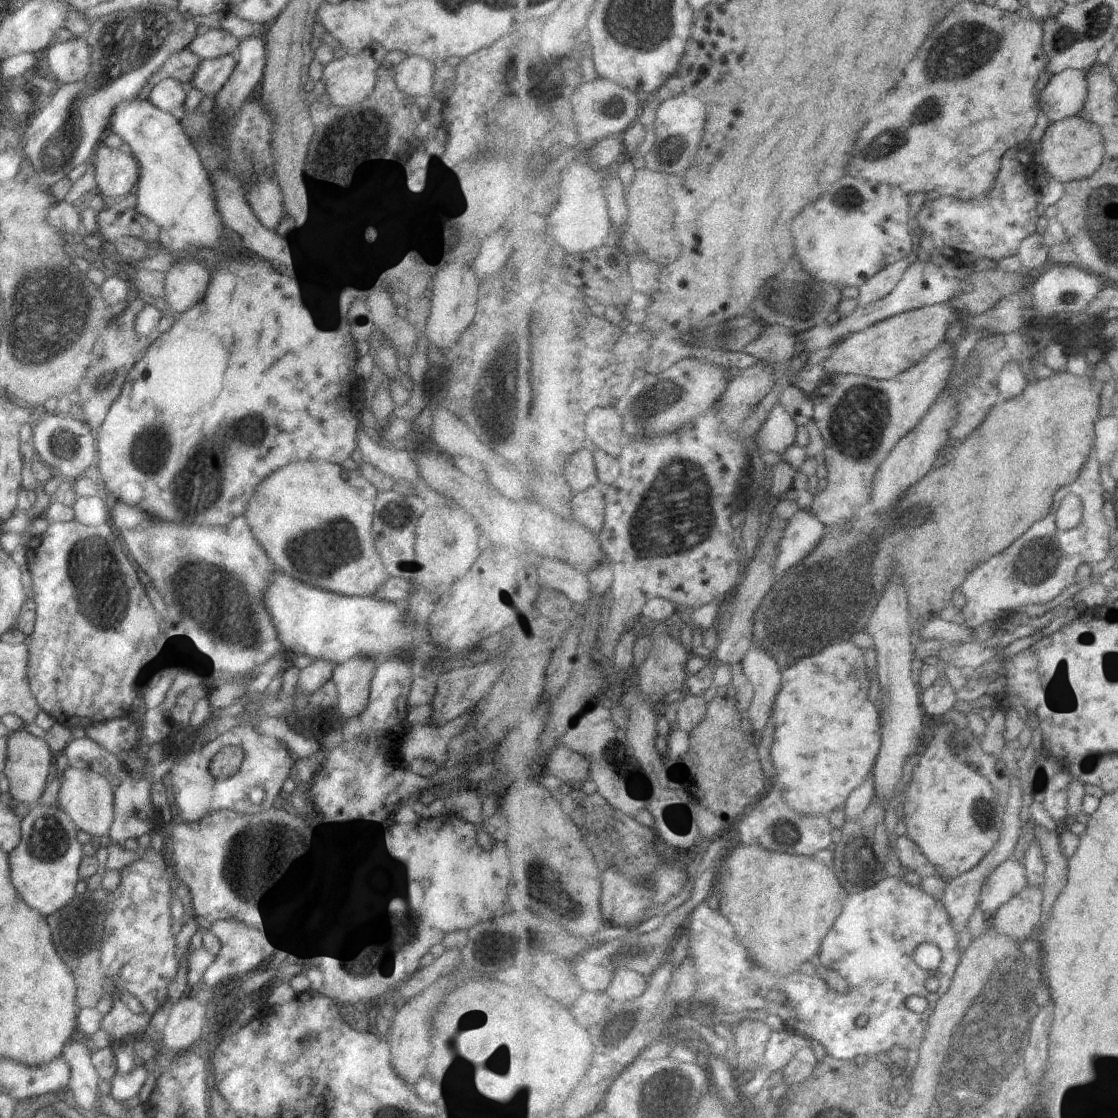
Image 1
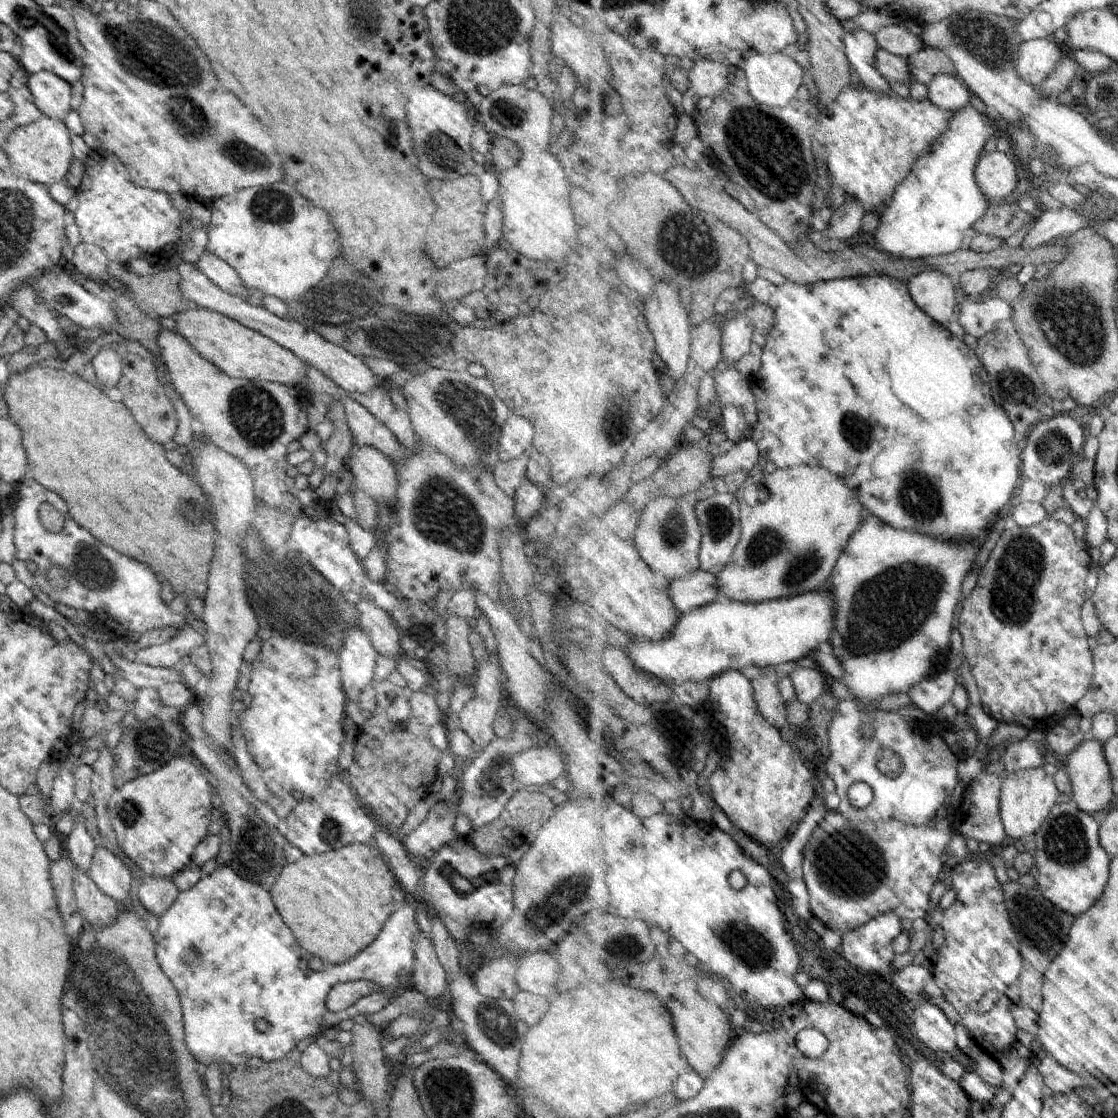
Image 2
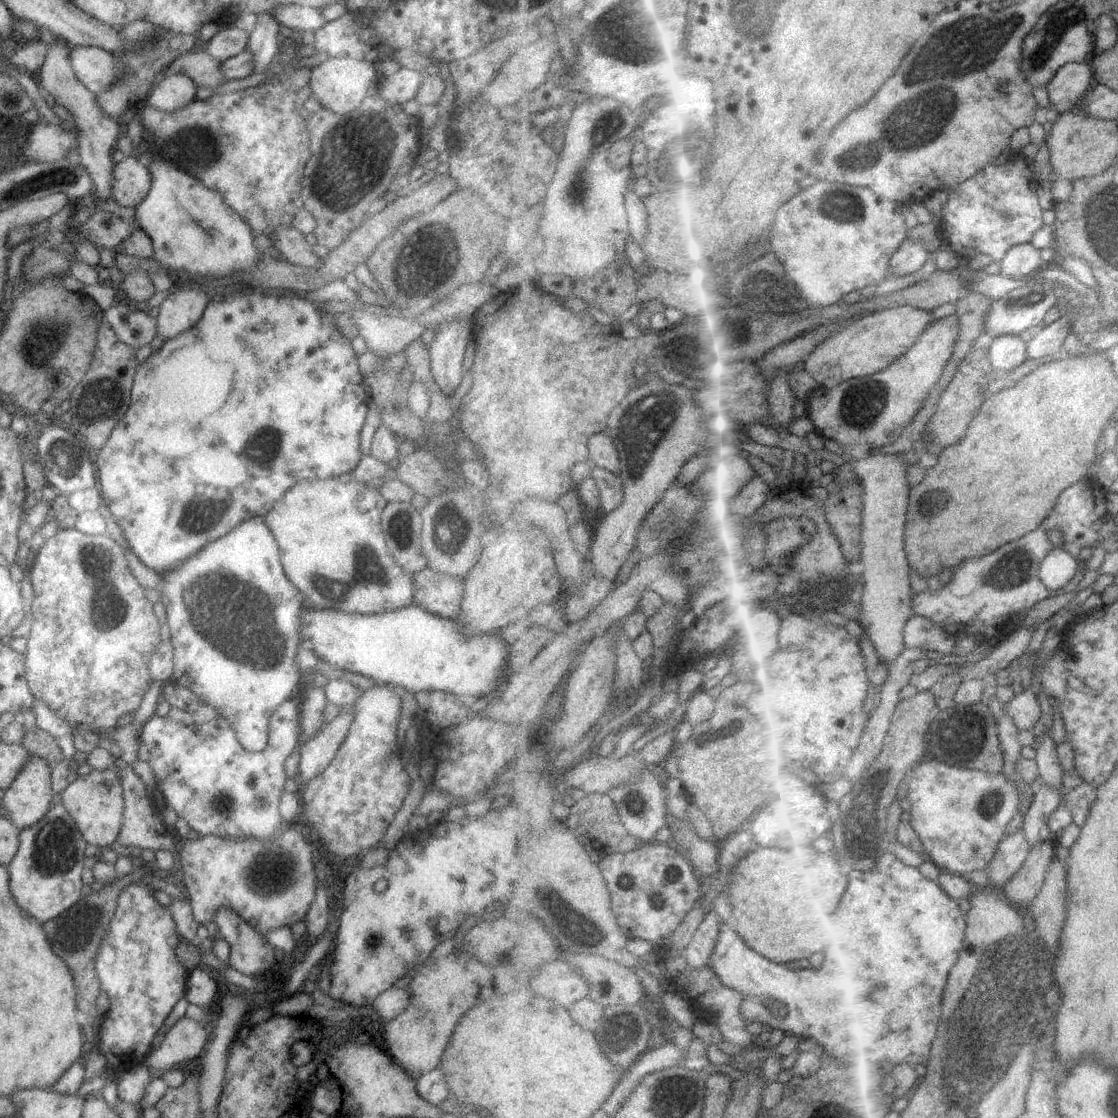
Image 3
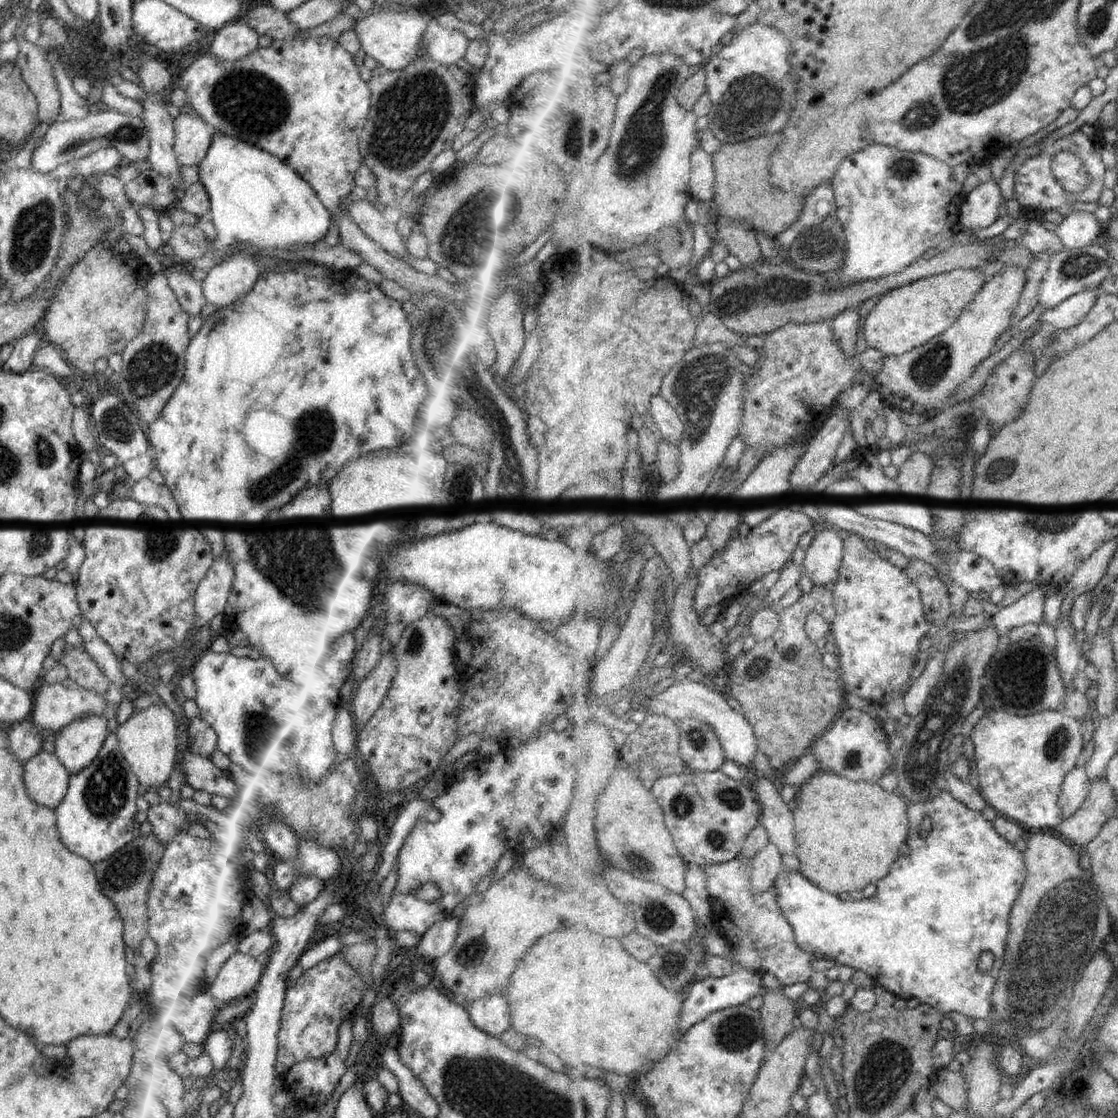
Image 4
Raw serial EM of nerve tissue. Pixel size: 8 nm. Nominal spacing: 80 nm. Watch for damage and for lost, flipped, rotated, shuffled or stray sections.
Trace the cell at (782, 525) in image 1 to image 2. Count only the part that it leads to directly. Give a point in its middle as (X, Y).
(374, 624)

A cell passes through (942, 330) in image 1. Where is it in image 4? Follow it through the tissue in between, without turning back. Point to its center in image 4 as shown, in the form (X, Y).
(905, 320)

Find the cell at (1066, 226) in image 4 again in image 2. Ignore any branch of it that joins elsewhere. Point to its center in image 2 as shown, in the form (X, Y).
(87, 260)

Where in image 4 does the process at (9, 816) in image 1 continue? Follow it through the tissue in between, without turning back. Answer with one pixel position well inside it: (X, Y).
(46, 780)

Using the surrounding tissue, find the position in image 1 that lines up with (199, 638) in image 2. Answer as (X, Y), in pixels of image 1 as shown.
(918, 638)

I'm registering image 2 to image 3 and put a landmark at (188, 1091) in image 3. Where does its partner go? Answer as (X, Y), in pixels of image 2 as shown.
(930, 1085)

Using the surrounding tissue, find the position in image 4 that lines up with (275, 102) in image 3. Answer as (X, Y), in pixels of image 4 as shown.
(332, 57)

